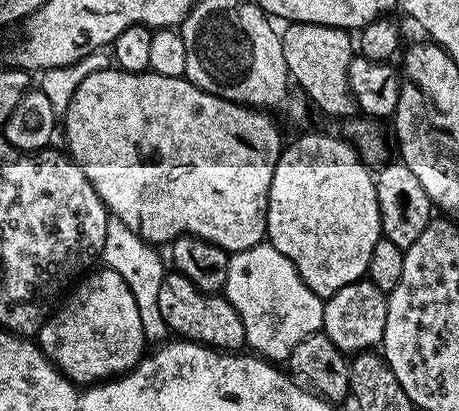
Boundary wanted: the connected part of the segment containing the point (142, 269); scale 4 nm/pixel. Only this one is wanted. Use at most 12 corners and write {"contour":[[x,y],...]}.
{"contour":[[107,219],[101,263],[128,282],[150,342],[168,336],[155,245]]}

